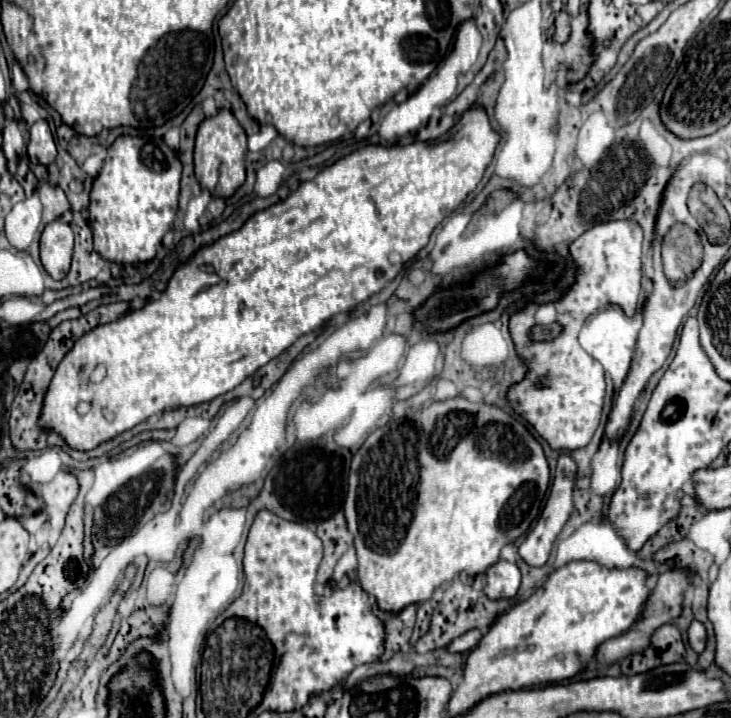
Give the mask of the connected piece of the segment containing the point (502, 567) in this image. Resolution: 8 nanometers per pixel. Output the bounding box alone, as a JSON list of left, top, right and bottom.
[482,559,520,599]

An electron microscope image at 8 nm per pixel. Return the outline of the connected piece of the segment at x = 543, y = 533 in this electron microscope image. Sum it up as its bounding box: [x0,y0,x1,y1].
[520,455,576,565]

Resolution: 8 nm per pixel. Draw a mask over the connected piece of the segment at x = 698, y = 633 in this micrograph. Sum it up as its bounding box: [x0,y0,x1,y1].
[688,621,706,653]

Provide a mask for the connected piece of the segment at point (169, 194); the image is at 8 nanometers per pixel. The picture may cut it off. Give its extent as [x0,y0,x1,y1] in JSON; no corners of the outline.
[90,137,182,263]

